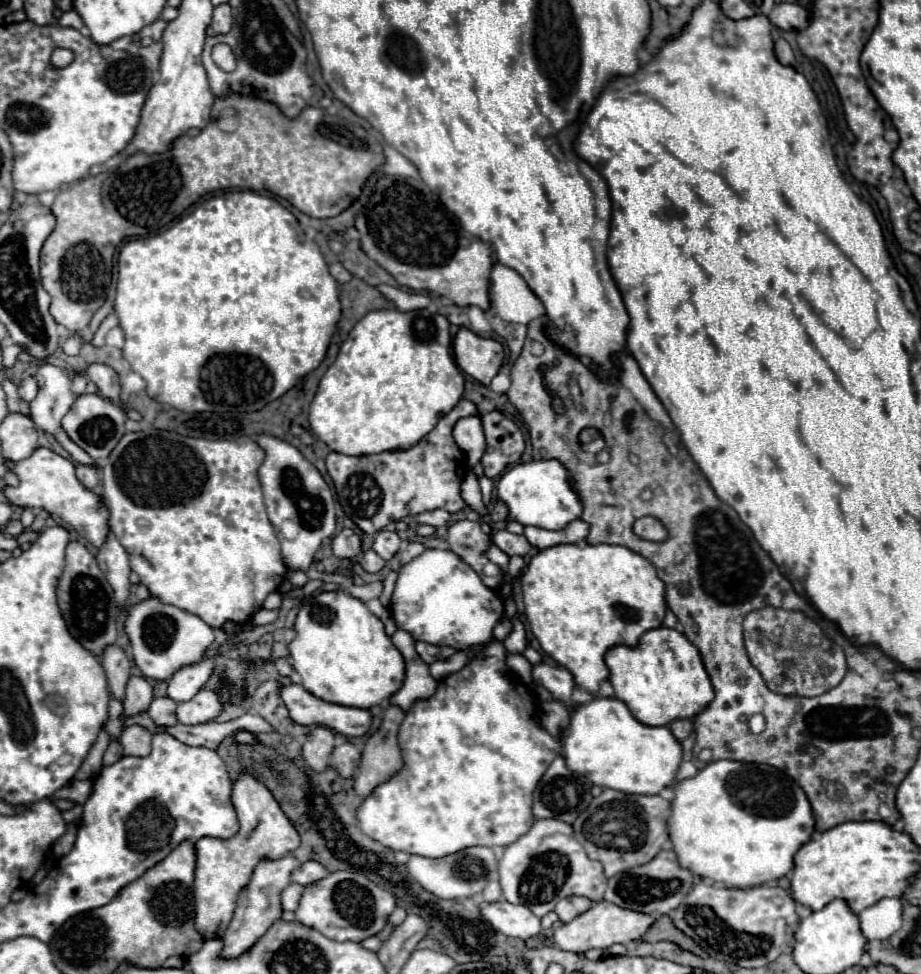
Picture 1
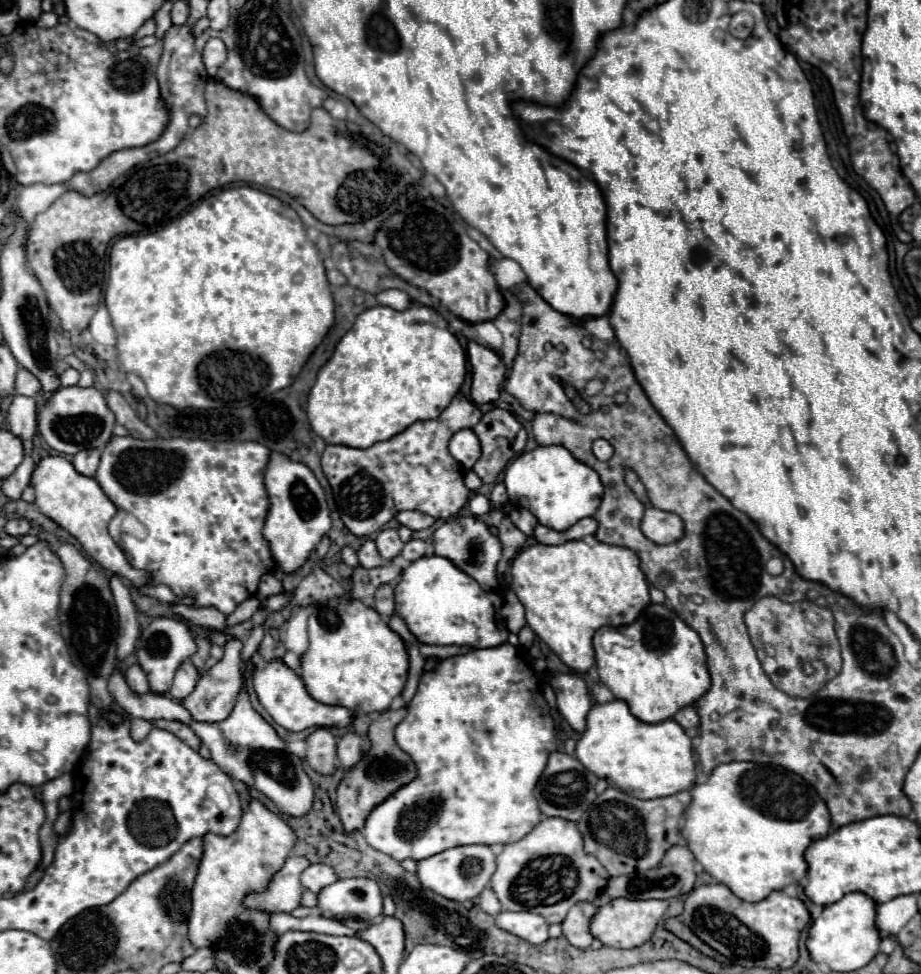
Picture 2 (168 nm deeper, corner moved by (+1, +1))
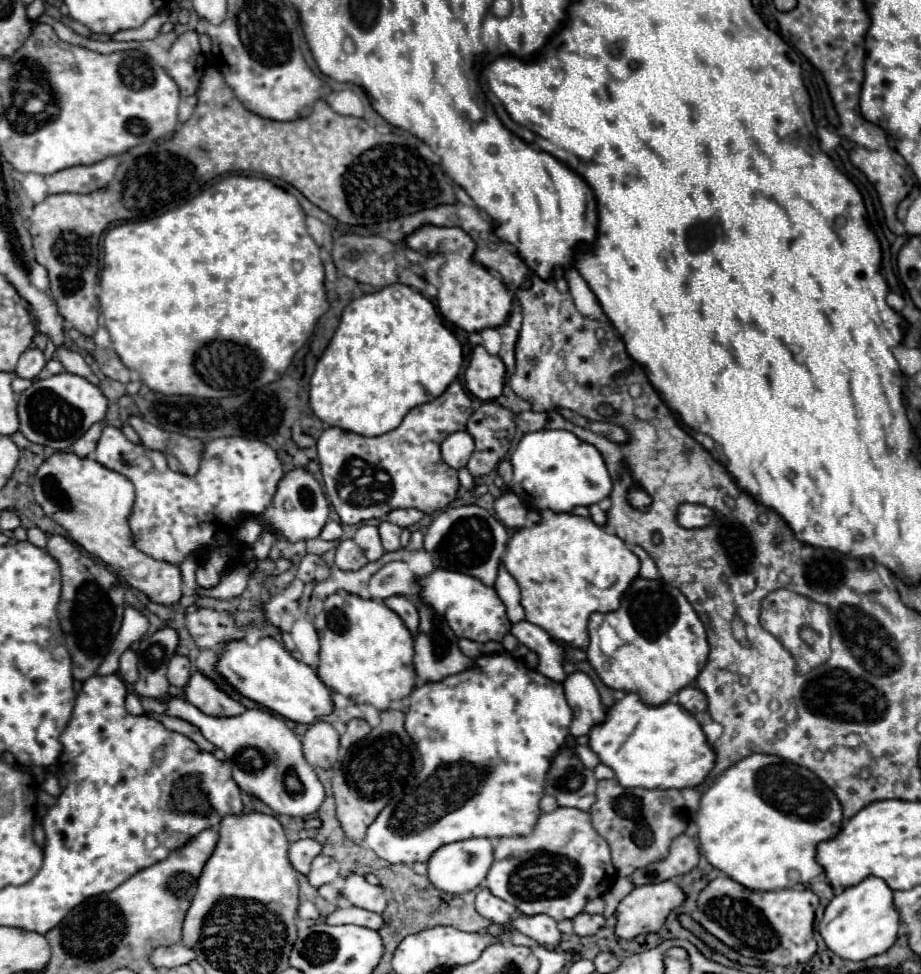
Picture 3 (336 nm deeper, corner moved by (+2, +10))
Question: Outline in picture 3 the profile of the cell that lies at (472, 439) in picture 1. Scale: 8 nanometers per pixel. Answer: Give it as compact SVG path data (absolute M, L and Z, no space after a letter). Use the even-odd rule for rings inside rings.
M466 430L454 432L450 434L444 442L442 442L442 458L448 466L460 470L468 464L468 458L472 454L472 436L468 436Z

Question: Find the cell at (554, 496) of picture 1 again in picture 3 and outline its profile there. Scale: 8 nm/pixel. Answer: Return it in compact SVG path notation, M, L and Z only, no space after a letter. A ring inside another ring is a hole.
M538 430L526 434L510 456L514 476L508 488L520 496L528 508L570 512L576 506L592 506L612 490L606 464L600 452L568 430Z

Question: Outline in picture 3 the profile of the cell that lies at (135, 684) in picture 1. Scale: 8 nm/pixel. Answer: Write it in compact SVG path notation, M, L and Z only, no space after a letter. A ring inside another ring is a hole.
M126 650L126 652L120 656L118 674L120 674L122 680L126 680L126 682L130 682L130 684L136 682L136 676L138 676L138 662L136 662L134 650Z

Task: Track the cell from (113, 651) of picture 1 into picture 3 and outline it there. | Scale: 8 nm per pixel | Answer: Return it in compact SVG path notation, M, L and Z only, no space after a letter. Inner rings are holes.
M166 696L166 712L170 716L178 716L190 724L194 724L206 740L210 740L216 748L226 752L226 760L232 766L232 774L236 784L258 796L264 804L272 808L274 814L288 816L310 816L314 814L322 800L324 788L314 772L314 768L304 760L302 744L296 734L272 712L260 708L248 708L242 714L216 718L200 712L194 704L190 704L182 696Z

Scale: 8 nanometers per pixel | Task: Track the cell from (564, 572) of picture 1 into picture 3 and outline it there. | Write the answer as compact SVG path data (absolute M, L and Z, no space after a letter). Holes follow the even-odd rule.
M550 510L540 514L542 524L514 532L504 566L522 590L520 604L530 624L548 632L552 640L574 648L588 648L590 614L620 608L620 596L640 574L640 560L618 536L608 534L590 518L554 514Z

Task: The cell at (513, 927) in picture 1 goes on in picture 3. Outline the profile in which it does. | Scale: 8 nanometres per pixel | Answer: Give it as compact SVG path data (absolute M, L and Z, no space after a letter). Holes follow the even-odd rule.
M522 912L516 916L516 920L512 920L512 926L520 932L524 932L526 936L534 938L540 944L546 946L556 946L560 942L560 932L556 928L556 922L550 916L524 916Z

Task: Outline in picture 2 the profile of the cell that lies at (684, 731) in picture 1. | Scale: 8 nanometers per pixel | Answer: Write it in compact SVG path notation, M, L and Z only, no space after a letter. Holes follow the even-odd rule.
M687 705L683 709L679 709L673 717L685 731L695 731L699 727L699 713L693 705Z

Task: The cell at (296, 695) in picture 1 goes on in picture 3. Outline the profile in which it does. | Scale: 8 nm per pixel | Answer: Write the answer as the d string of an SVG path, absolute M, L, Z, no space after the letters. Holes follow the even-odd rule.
M260 638L258 644L248 646L244 640L228 642L222 648L222 658L216 664L222 674L242 696L266 706L268 710L292 720L310 724L320 716L332 714L332 692L318 680L316 670L296 660L278 640Z

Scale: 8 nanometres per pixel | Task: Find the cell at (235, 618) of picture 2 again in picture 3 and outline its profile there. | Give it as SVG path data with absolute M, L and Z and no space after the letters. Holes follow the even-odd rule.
M198 670L190 676L184 694L188 702L192 702L208 716L236 716L246 710L238 700L228 696L214 680L210 680Z

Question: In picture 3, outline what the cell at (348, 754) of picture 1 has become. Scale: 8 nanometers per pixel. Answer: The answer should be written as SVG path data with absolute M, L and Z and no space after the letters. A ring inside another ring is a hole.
M350 720L350 722L346 724L346 732L340 736L340 744L342 744L344 748L348 748L348 746L352 746L354 742L362 740L364 736L368 736L370 730L372 730L372 728L370 728L364 720Z

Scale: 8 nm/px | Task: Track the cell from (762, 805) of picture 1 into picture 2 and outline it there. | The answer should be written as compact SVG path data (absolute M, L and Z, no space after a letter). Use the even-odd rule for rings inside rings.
M749 761L719 765L707 783L699 783L691 789L691 797L693 801L685 811L685 827L681 833L687 837L689 849L703 869L743 901L761 901L771 891L781 891L787 885L801 881L807 875L805 849L813 841L827 837L831 829L829 809L815 787L801 775L777 765Z

